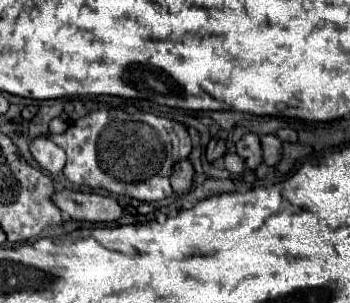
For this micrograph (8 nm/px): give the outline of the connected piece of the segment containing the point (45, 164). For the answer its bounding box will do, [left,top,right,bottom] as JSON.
[29,137,65,173]

